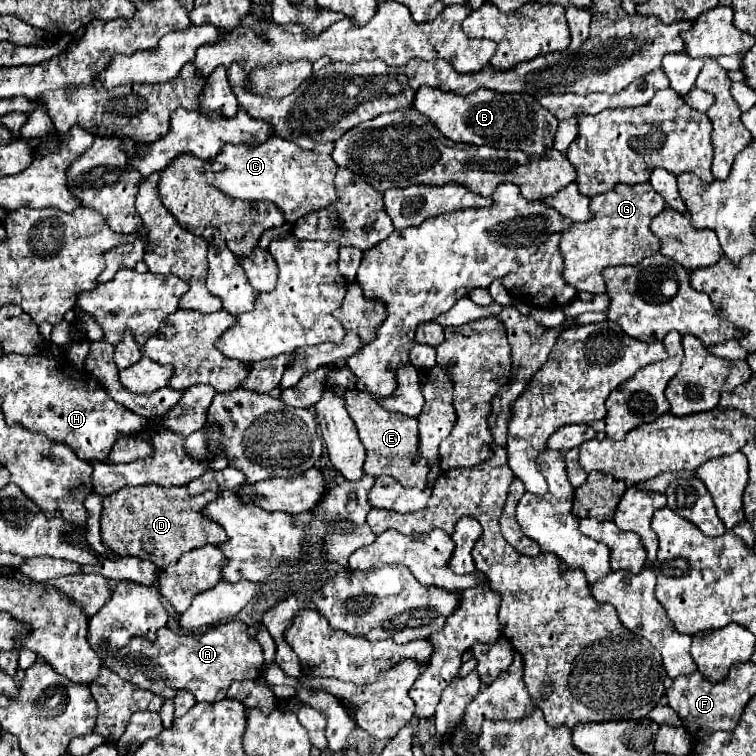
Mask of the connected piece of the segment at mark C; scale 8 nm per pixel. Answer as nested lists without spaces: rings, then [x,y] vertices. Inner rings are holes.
[[[273,134],[267,142],[257,146],[223,146],[215,160],[211,160],[221,164],[223,170],[207,170],[205,176],[207,182],[211,182],[211,186],[217,186],[217,190],[223,190],[223,194],[231,198],[269,200],[283,212],[285,222],[293,224],[297,218],[335,202],[337,194],[333,178],[337,172],[337,164],[331,158],[331,150],[333,142],[319,144],[313,150],[301,150],[293,142]]]

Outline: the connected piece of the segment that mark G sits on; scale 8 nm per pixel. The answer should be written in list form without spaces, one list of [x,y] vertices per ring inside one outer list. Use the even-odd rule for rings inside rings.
[[[649,182],[641,184],[617,184],[605,194],[591,198],[593,218],[583,224],[573,224],[561,236],[561,256],[563,256],[563,280],[579,292],[603,294],[603,278],[599,278],[605,266],[639,264],[643,258],[659,250],[659,240],[651,234],[649,224],[659,210],[665,208],[663,198],[655,192]]]

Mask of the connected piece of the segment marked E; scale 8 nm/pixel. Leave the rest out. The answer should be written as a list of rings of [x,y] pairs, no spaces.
[[[347,388],[345,392],[345,408],[351,416],[351,420],[357,426],[359,438],[367,450],[367,458],[365,458],[365,466],[363,470],[373,476],[391,476],[395,480],[399,480],[401,484],[411,482],[411,472],[415,472],[415,488],[423,488],[427,484],[427,462],[419,460],[419,462],[411,462],[411,454],[417,452],[419,448],[419,434],[417,434],[417,418],[399,414],[399,412],[391,412],[385,410],[371,394],[367,392],[357,392],[353,388]]]

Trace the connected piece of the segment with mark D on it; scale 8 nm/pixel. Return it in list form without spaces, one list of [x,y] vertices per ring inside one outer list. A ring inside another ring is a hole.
[[[125,486],[103,498],[101,542],[119,556],[149,558],[157,568],[167,568],[187,550],[227,540],[225,530],[201,514],[201,508],[213,498],[215,492],[189,496],[187,488],[183,486]]]

